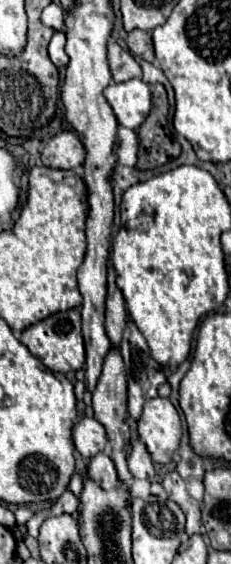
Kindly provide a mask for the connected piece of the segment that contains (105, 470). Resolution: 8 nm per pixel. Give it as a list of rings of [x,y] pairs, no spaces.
[[[98,453],[96,457],[92,457],[90,465],[88,465],[88,475],[100,483],[102,489],[116,489],[122,487],[122,481],[118,479],[118,471],[114,461],[110,459],[108,453]]]

